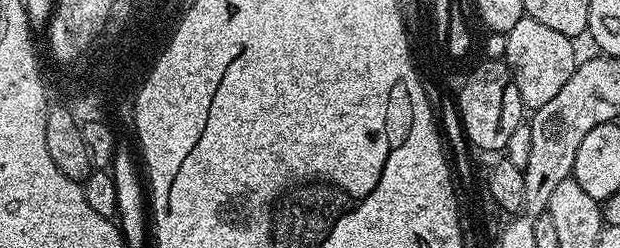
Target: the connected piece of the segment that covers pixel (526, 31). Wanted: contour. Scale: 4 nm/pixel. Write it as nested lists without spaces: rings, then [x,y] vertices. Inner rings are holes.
[[[524,17],[506,31],[508,49],[505,62],[511,68],[511,75],[517,85],[517,93],[521,93],[524,108],[534,109],[546,105],[559,90],[565,86],[565,81],[573,77],[577,66],[575,47],[572,36],[557,33],[541,25],[541,21]]]

